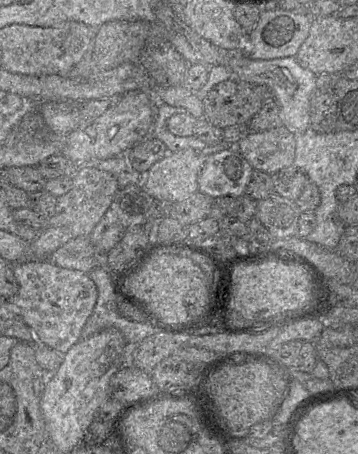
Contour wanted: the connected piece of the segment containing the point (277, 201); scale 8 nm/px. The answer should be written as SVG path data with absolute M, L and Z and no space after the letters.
M275 192L257 201L255 217L272 238L298 236L298 219L301 214L295 201Z

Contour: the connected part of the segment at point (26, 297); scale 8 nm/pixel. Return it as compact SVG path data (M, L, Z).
M29 259L13 264L12 269L19 290L9 299L20 308L24 322L32 329L38 342L64 355L81 339L81 332L97 300L97 288L87 273L63 268L48 260Z

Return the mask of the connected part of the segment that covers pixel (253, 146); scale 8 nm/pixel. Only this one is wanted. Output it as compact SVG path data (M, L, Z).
M283 125L263 131L251 131L238 142L236 149L254 170L272 175L293 165L296 134Z

